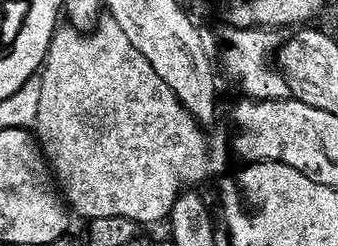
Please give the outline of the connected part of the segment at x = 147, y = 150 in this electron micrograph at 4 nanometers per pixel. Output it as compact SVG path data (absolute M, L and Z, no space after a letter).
M104 16L97 24L92 34L83 34L76 31L71 25L64 24L57 29L56 35L52 37L52 43L48 49L48 59L44 61L42 73L39 75L42 80L42 100L38 103L38 120L34 127L34 133L40 143L44 157L48 159L48 165L52 167L52 173L67 205L73 211L84 217L84 220L94 218L105 218L106 216L122 216L126 220L134 220L141 224L147 222L160 222L169 217L176 201L186 188L196 188L199 182L204 182L212 174L212 150L208 147L208 138L199 130L197 119L188 109L170 92L170 87L162 84L162 76L150 68L150 60L130 44L130 36L122 32L122 24L111 16Z

